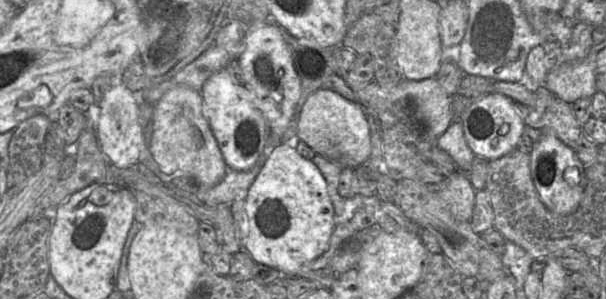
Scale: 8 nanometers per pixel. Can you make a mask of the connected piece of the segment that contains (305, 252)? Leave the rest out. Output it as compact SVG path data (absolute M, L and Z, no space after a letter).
M285 143L277 144L263 160L255 180L248 189L245 210L249 233L243 250L256 263L275 268L286 277L294 277L304 265L327 250L336 226L335 211L323 174L312 160L304 158L294 147Z

